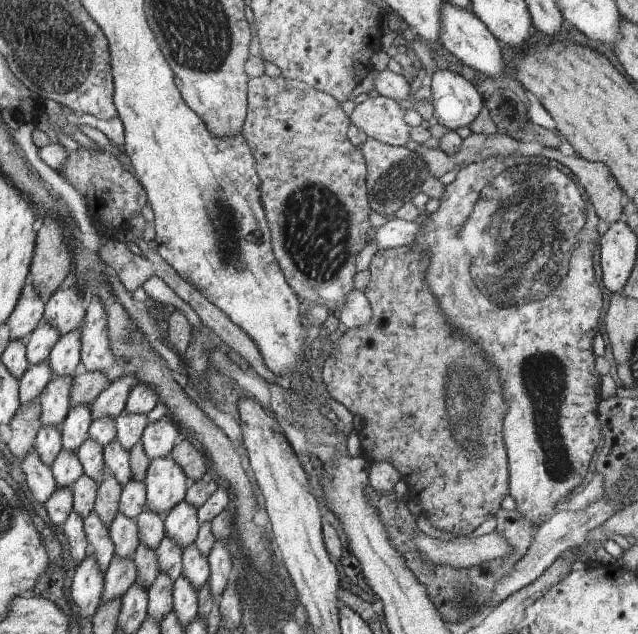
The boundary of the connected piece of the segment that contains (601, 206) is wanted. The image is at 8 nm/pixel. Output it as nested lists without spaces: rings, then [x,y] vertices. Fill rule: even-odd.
[[[546,147],[540,149],[539,155],[561,163],[578,178],[600,219],[611,225],[622,220],[622,190],[606,166],[580,156],[565,156],[560,150]]]

